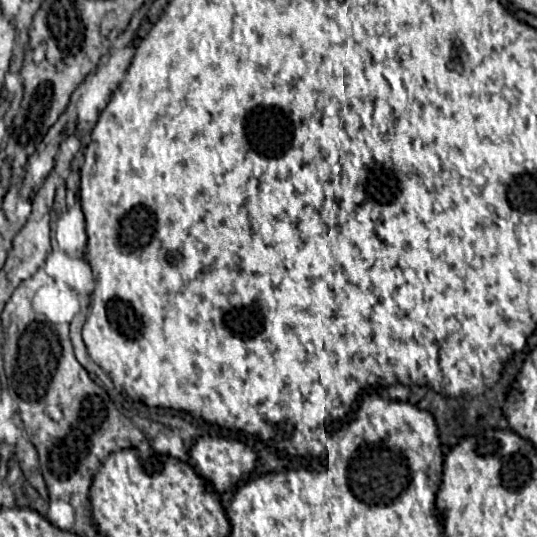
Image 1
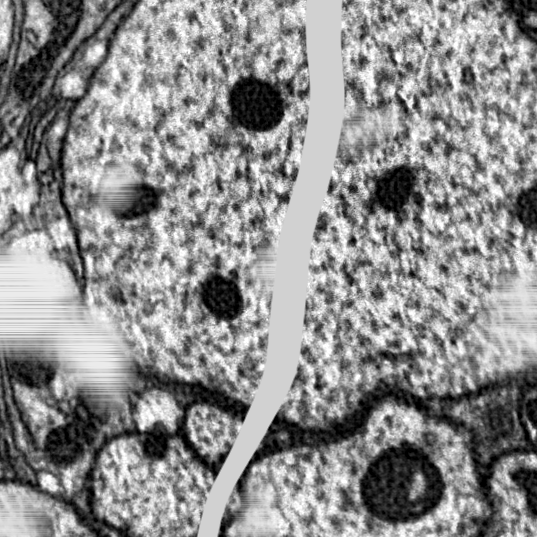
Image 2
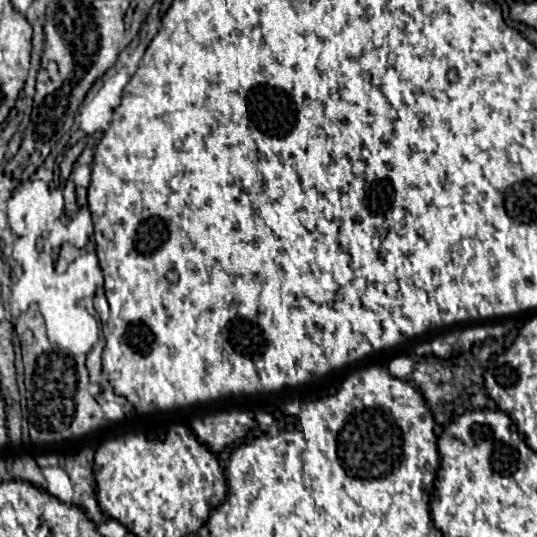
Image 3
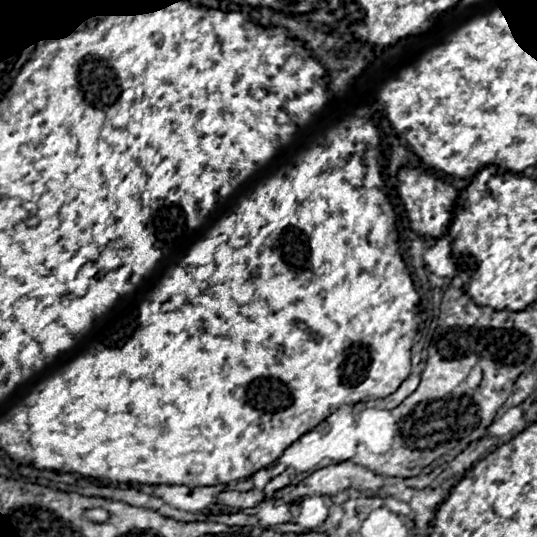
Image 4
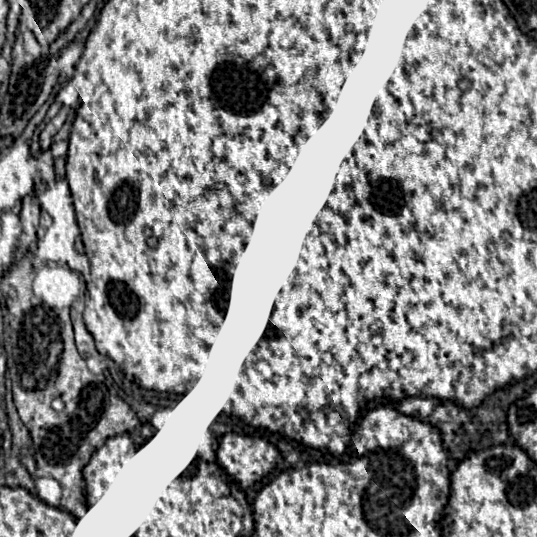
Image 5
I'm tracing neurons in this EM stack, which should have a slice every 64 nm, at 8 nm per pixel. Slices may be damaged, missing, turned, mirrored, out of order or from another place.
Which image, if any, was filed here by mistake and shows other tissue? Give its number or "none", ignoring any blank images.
none

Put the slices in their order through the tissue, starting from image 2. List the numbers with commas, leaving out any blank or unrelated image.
2, 3, 5, 4, 1

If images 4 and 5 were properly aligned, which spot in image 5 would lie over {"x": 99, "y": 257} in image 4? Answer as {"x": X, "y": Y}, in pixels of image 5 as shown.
{"x": 397, "y": 122}

